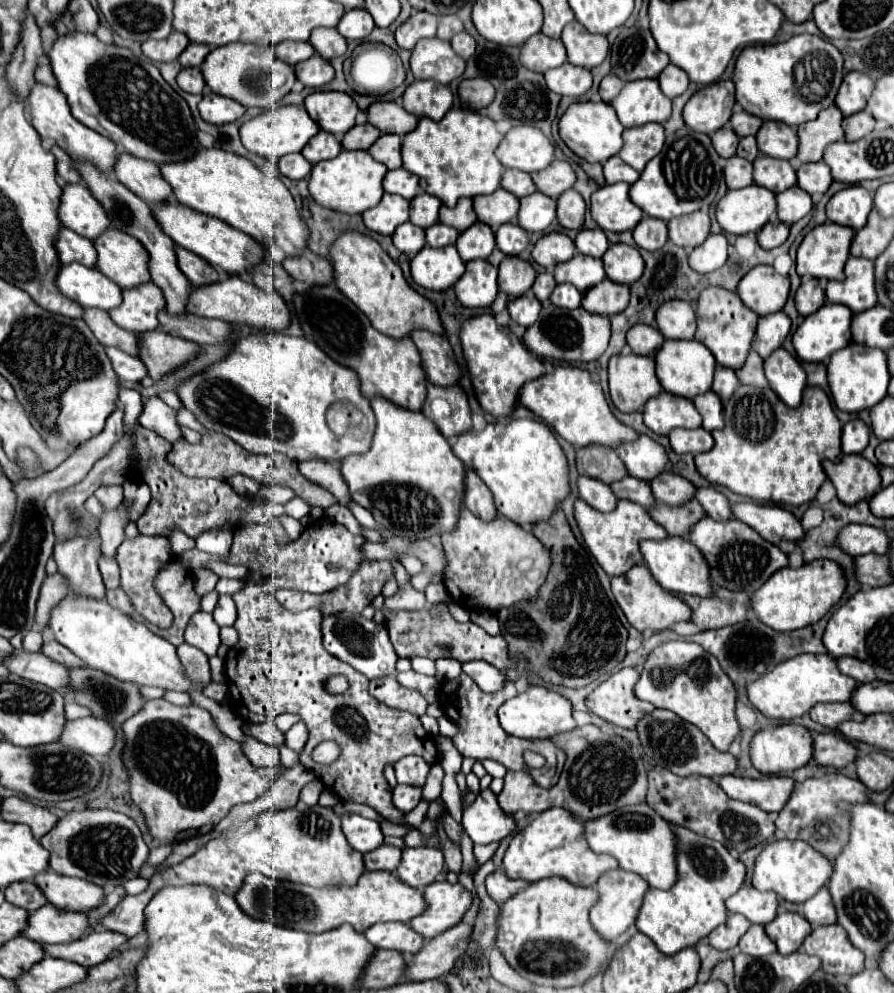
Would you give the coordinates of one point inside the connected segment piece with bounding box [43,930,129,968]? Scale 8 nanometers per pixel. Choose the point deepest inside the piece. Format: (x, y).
(92, 949)

